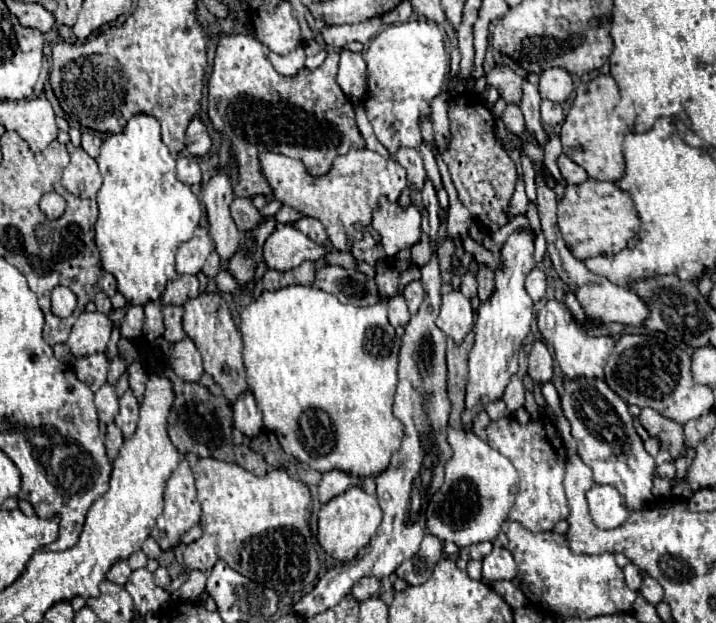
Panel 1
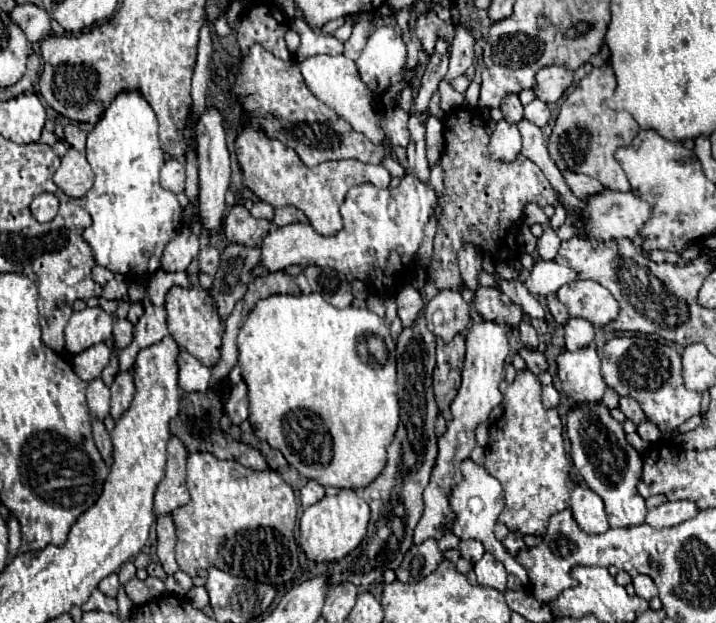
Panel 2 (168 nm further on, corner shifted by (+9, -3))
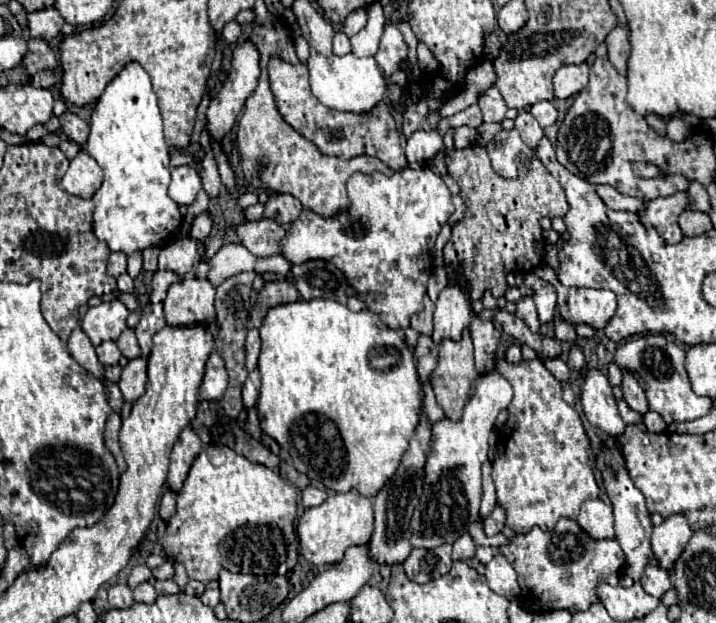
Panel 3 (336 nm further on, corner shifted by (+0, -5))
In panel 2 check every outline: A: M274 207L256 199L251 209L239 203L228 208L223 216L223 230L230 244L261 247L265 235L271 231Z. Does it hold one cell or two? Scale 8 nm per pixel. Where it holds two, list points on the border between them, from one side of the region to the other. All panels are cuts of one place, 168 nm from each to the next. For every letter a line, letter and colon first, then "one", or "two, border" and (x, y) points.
A: two, border (249, 209), (248, 211), (254, 217), (267, 218), (271, 221)

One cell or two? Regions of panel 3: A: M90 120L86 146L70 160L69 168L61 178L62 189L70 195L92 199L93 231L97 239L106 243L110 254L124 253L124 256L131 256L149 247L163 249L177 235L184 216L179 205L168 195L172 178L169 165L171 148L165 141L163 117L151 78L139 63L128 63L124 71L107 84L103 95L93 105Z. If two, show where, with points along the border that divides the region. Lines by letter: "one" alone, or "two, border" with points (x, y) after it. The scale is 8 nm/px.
A: two, border (85, 147), (86, 152), (103, 172), (102, 182), (92, 195), (92, 198)

